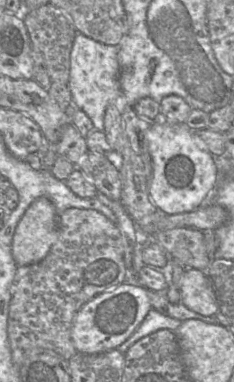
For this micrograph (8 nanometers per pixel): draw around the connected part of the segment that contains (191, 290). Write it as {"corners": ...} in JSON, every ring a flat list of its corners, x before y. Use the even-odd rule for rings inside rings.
{"corners":[[185,268,179,280,181,303,203,316,215,316,218,303,208,277,195,268]]}

